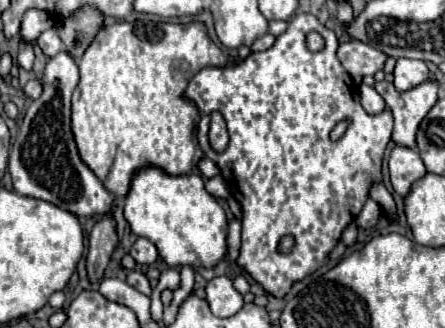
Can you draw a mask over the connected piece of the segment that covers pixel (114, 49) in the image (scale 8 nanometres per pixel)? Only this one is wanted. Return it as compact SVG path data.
M116 22L104 26L84 56L78 60L80 84L72 96L72 132L82 160L100 178L108 192L124 198L130 190L130 180L144 164L164 168L168 174L188 174L204 158L204 152L194 142L196 120L200 110L184 98L190 78L204 66L224 66L226 56L208 38L202 22L172 24L172 22Z

